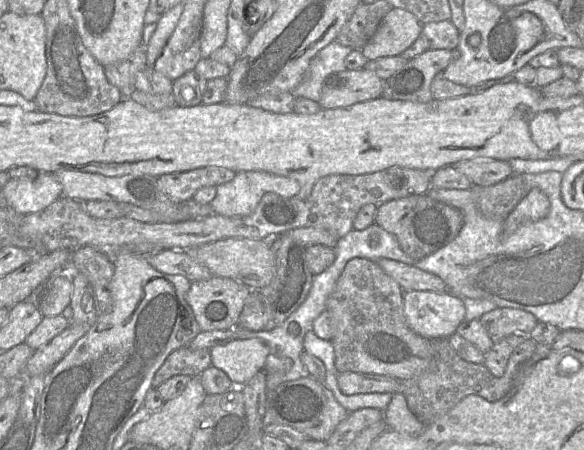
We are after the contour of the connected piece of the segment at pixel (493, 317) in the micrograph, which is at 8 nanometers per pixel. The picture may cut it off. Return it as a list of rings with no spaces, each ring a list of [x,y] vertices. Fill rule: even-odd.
[[[496,308],[479,320],[494,343],[511,335],[528,336],[539,323],[533,314],[513,308]]]

